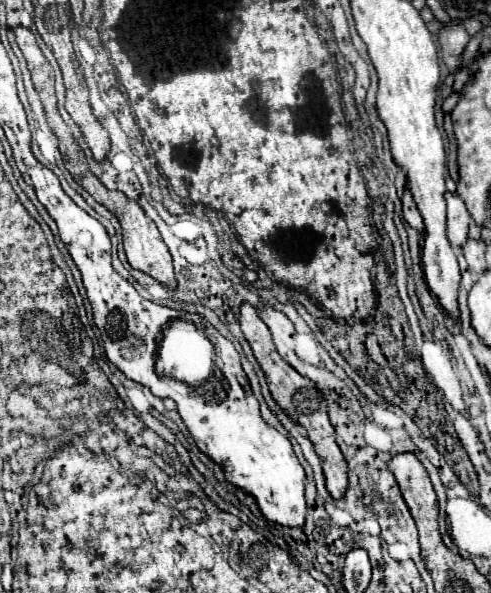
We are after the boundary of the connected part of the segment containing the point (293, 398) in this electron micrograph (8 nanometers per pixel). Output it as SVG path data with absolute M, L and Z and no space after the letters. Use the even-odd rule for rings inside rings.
M243 303L241 305L241 317L239 317L239 323L241 323L241 331L245 333L245 339L249 341L253 353L255 353L255 359L259 361L265 377L267 377L267 383L269 383L269 389L271 389L271 395L273 399L279 403L279 407L297 423L301 423L307 431L309 431L309 439L311 443L315 445L315 451L323 463L323 473L325 473L325 481L327 481L327 491L331 493L333 499L341 499L347 491L347 461L341 453L341 449L337 447L337 441L335 441L335 433L333 433L333 425L329 423L329 415L327 415L327 403L325 403L325 397L317 391L317 387L313 385L311 379L299 375L287 361L281 359L281 355L277 353L275 349L275 343L271 339L271 331L269 327L261 321L261 317L257 315L255 307L251 307L249 303Z

